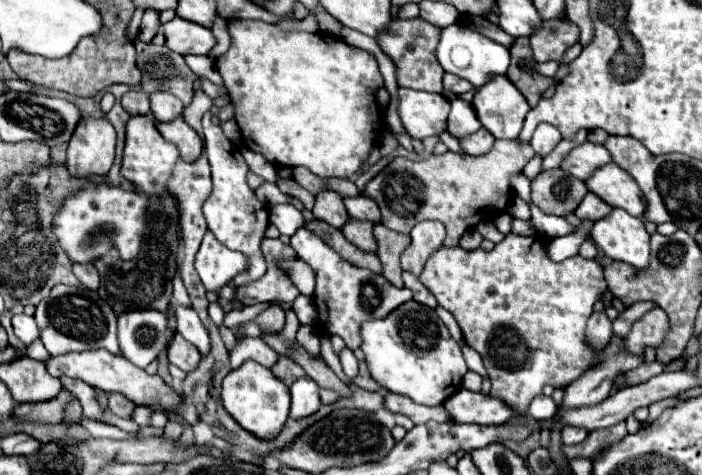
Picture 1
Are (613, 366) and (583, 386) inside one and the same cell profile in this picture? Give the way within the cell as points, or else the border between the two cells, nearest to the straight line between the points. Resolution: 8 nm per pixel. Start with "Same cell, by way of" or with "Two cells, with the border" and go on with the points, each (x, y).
Same cell, by way of (598, 377)

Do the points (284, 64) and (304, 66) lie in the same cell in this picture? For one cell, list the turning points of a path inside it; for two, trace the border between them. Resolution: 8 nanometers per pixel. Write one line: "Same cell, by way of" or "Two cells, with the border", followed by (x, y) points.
Same cell, by way of (294, 70)

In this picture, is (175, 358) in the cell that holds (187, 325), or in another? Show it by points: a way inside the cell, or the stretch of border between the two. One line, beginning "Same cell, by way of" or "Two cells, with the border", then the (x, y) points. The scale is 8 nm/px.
Two cells, with the border (178, 331), (186, 341), (189, 341), (197, 348), (198, 353), (202, 357)

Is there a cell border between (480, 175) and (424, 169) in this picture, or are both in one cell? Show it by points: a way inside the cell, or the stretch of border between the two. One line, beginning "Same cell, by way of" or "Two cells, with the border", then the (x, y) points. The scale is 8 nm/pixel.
Same cell, by way of (452, 175)

